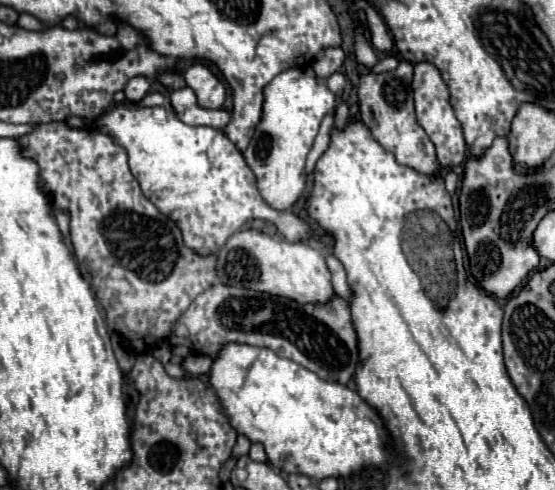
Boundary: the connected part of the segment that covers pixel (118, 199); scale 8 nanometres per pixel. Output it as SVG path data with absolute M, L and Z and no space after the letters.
M62 121L34 127L32 133L26 133L16 141L22 147L22 155L38 163L42 187L50 197L52 209L68 211L74 255L78 263L90 271L90 275L100 275L98 299L110 315L110 329L116 329L140 351L146 351L156 339L168 337L172 323L190 307L190 301L218 279L218 257L214 253L194 253L184 245L178 225L144 199L138 181L128 169L124 149L114 145L106 133L76 129Z

